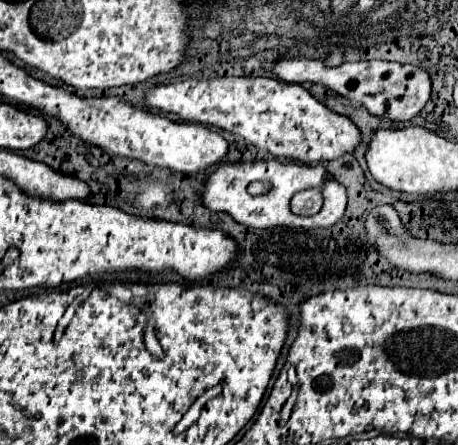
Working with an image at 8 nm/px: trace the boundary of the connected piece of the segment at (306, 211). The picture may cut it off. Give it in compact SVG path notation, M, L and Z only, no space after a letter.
M319 188L303 190L295 194L295 198L291 198L291 212L299 216L313 216L321 210L321 206L323 206L323 194Z

